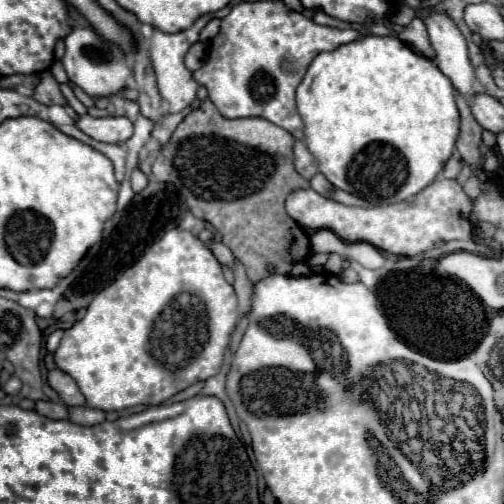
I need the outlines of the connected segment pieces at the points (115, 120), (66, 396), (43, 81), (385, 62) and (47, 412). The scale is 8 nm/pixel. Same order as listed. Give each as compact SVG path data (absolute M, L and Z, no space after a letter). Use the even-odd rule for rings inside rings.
M80 115L76 125L90 135L96 141L104 141L104 143L124 143L126 139L132 137L134 129L132 129L132 121L128 117L122 115L110 115L110 117L92 117L92 115Z
M54 369L54 371L48 373L48 383L50 383L52 389L58 391L58 395L62 397L62 401L66 405L84 405L86 403L86 399L80 393L76 381L68 373L64 373L60 369Z
M44 71L40 75L40 83L36 85L32 99L36 99L38 103L44 103L44 105L64 105L66 103L64 95L60 93L58 81L54 79L54 75L50 71Z
M368 35L334 51L318 53L296 89L296 103L304 121L304 143L316 157L320 173L334 187L356 193L372 205L400 203L428 187L450 159L460 133L450 79L430 59L414 53L396 37Z
M36 401L36 411L48 419L68 419L68 409L62 403Z

